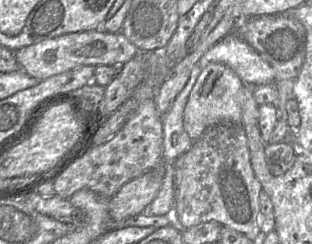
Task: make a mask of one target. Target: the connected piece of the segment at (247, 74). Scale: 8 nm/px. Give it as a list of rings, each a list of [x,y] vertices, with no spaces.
[[[231,32],[216,42],[199,60],[197,66],[202,70],[212,63],[222,63],[232,69],[247,86],[274,83],[272,67],[243,39]]]

